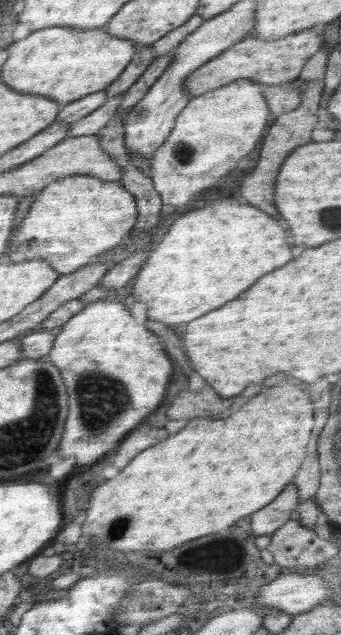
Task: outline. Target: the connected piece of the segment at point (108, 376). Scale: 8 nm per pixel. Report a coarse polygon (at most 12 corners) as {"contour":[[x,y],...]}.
{"contour":[[113,296],[45,359],[68,389],[57,451],[74,473],[165,399],[163,340]]}

